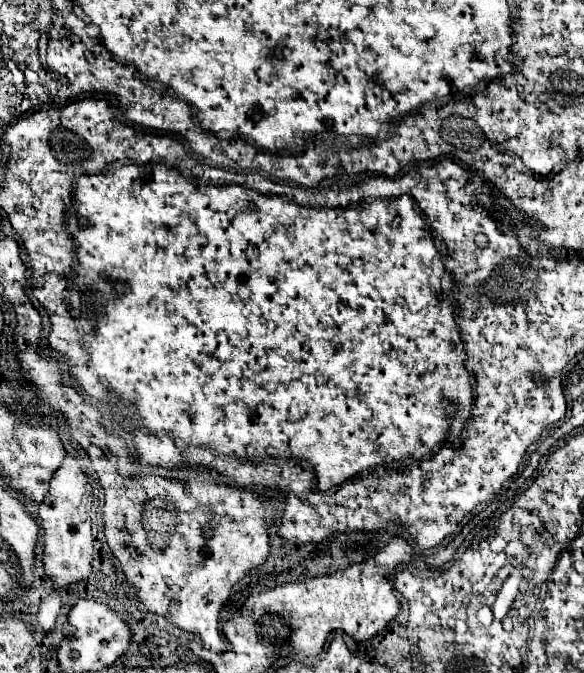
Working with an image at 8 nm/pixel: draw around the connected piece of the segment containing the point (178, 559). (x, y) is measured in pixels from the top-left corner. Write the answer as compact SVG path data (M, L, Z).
M126 442L114 452L96 454L94 444L88 454L98 460L96 474L106 494L102 508L104 534L114 556L118 558L126 582L136 590L138 600L148 612L166 616L176 628L200 636L200 642L208 650L228 648L226 638L218 630L218 614L226 602L232 586L252 568L260 566L268 552L268 526L280 506L278 500L266 500L262 496L214 484L208 476L198 480L166 480L160 476L132 476L132 458L128 458Z

